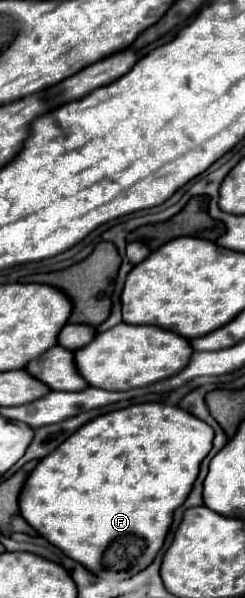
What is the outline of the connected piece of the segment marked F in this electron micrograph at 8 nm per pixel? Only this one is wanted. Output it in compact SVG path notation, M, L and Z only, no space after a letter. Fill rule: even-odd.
M146 402L99 415L79 427L51 455L39 461L25 483L19 509L25 521L73 561L107 581L129 579L143 571L163 547L173 511L187 499L201 461L211 451L213 429L175 405Z

